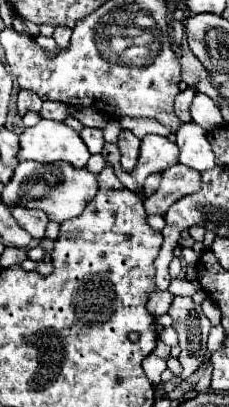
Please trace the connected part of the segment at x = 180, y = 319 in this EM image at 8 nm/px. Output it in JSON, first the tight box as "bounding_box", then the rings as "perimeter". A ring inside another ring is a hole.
{"bounding_box":[168,296,212,378],"perimeter":[[[174,296],[174,302],[168,310],[168,314],[174,320],[174,330],[178,332],[180,338],[180,364],[184,366],[182,376],[188,378],[190,374],[194,374],[204,356],[206,356],[206,340],[208,340],[208,332],[212,328],[210,320],[204,316],[202,308],[188,296]]]}

